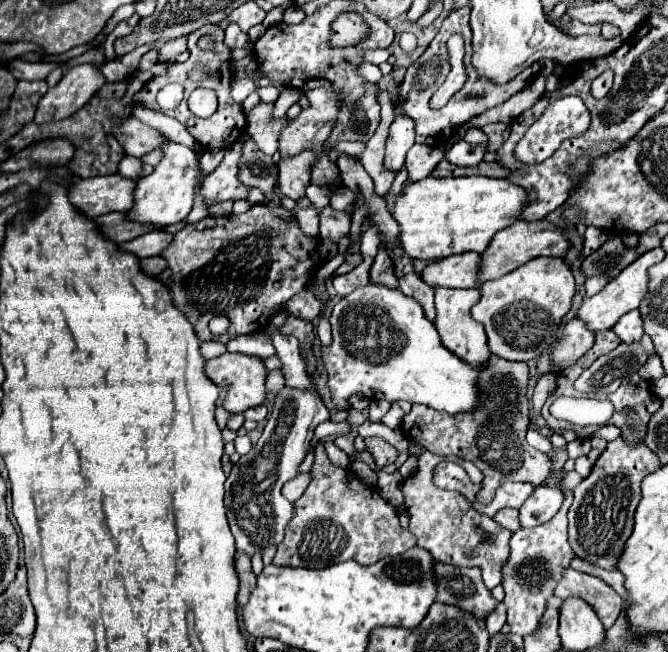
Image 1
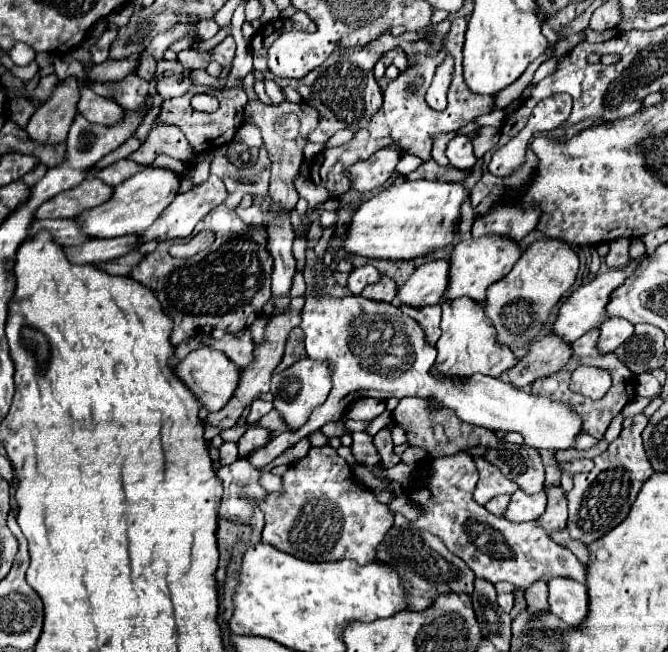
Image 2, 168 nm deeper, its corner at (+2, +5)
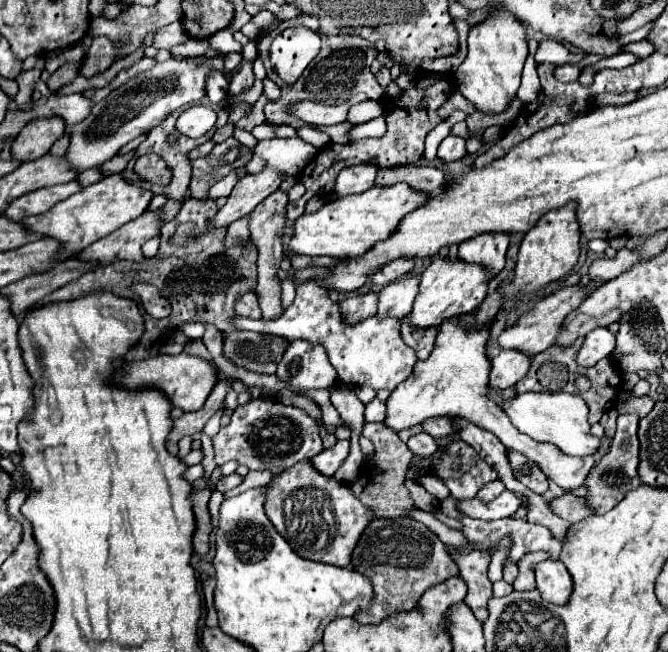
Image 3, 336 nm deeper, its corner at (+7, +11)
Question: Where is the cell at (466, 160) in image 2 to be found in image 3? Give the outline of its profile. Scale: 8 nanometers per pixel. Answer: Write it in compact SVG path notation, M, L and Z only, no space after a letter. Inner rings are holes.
M446 136L438 146L438 158L444 160L446 164L462 160L466 154L468 152L464 146L464 138L460 138L460 136Z

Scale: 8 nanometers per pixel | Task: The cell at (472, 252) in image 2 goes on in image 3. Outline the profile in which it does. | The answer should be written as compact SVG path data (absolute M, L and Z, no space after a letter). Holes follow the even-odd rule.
M432 258L430 266L424 270L420 280L420 292L416 296L414 308L408 314L408 322L416 328L440 326L444 320L466 314L474 310L488 294L488 286L494 280L494 274L476 262L462 262L460 258Z

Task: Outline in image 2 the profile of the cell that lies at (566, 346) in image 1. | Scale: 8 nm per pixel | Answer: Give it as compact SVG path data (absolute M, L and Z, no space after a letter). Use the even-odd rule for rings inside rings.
M545 336L531 342L527 354L519 358L519 362L511 370L507 370L507 376L513 386L523 388L535 382L537 378L545 378L557 372L567 360L569 360L569 344L553 336Z

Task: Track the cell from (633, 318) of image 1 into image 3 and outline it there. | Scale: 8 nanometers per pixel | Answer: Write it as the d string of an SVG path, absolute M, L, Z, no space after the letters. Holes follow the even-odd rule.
M594 328L590 334L586 334L584 338L584 344L578 352L578 364L582 366L594 366L598 360L606 358L612 354L614 350L614 340L616 336L606 328Z

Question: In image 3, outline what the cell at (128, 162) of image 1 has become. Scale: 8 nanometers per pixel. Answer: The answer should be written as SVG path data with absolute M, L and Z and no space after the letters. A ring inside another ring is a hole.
M90 168L90 170L84 170L84 172L78 176L78 180L80 180L80 184L82 184L82 186L96 184L96 182L100 182L102 178L104 178L104 172L102 172L100 168Z

